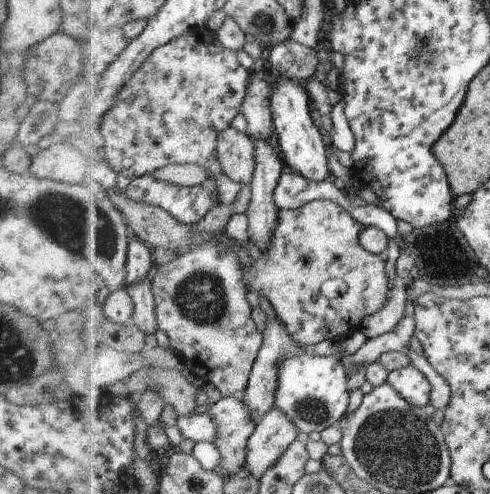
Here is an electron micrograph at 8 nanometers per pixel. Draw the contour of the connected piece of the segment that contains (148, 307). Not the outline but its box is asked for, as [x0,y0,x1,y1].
[129,276,159,335]

